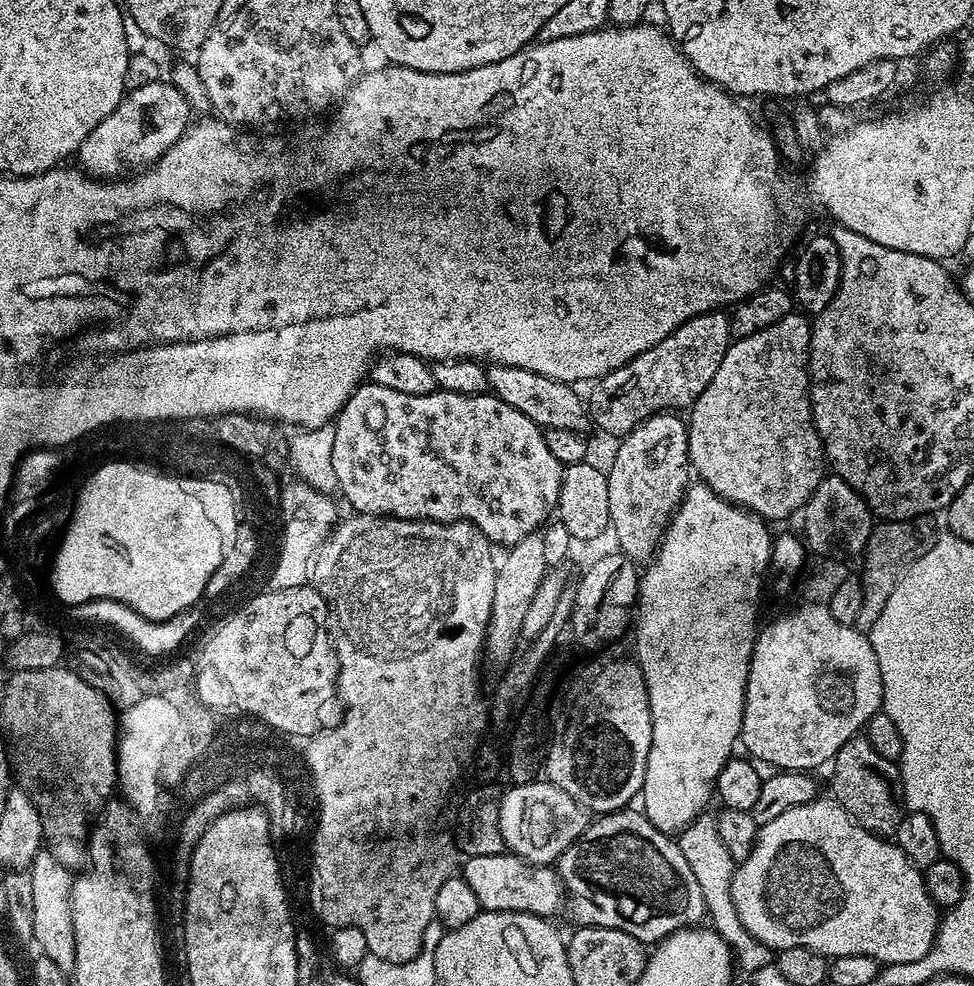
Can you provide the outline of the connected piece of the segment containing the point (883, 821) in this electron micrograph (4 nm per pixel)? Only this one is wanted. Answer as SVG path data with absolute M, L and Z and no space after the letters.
M861 734L838 752L834 761L836 773L832 780L836 784L844 784L834 793L837 804L842 805L868 832L885 838L895 837L898 826L902 826L906 815L902 796L888 784L900 784L900 770L893 761L882 758L878 750L868 741L867 735Z

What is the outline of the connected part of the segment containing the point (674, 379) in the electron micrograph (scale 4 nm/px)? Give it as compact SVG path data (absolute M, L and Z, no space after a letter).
M727 311L707 312L682 322L682 326L678 326L678 330L662 338L658 346L650 346L650 350L638 354L618 370L606 374L601 380L591 385L592 393L586 396L586 411L591 423L597 424L608 436L623 438L651 416L660 413L675 413L680 410L678 408L691 409L693 402L702 394L702 390L710 386L710 378L714 378L718 366L722 366L722 358L732 339L732 325Z

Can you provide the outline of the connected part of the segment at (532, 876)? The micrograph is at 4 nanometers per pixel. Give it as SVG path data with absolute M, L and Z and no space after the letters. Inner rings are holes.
M501 854L490 858L467 857L463 861L462 879L468 883L474 898L478 898L485 912L515 914L518 916L542 916L556 918L566 908L564 881L559 871L552 866L527 864L511 854ZM508 896L516 896L516 902Z

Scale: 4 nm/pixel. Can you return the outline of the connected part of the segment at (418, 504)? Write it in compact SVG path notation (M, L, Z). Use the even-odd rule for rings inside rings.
M373 382L361 383L356 392L344 404L344 409L340 411L339 416L334 420L334 446L333 446L333 462L334 469L337 475L337 486L339 495L344 495L344 500L349 504L351 511L356 514L370 514L371 516L393 516L394 518L402 518L403 520L437 520L443 524L449 524L455 520L469 520L478 531L484 535L493 545L511 546L514 542L518 542L522 538L526 538L526 534L537 531L555 513L556 503L558 502L558 494L562 486L562 474L565 470L565 465L558 462L558 458L554 458L554 454L550 454L550 450L546 447L546 442L542 438L542 430L534 422L530 422L530 418L526 418L526 414L522 414L519 410L514 410L514 406L506 406L506 402L499 400L497 396L491 394L466 396L460 393L445 392L435 390L432 393L422 394L421 397L411 394L400 394L395 390L387 389Z

